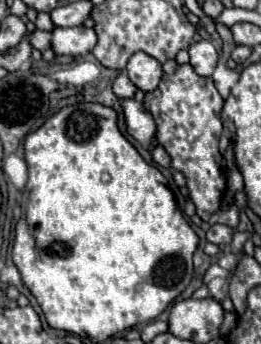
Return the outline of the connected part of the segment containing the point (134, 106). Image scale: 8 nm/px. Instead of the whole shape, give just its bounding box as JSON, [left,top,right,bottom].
[121,99,155,149]

